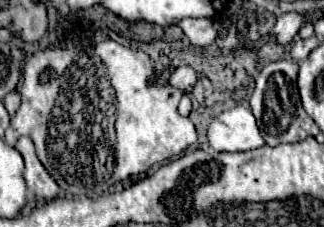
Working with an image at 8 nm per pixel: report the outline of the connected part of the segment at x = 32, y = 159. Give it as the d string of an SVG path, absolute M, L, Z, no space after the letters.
M20 137L18 143L16 143L16 149L24 159L24 179L26 179L28 189L32 189L36 193L38 201L54 199L56 193L58 193L58 185L46 173L42 163L38 161L36 151L34 151L34 143L30 141L30 137Z

